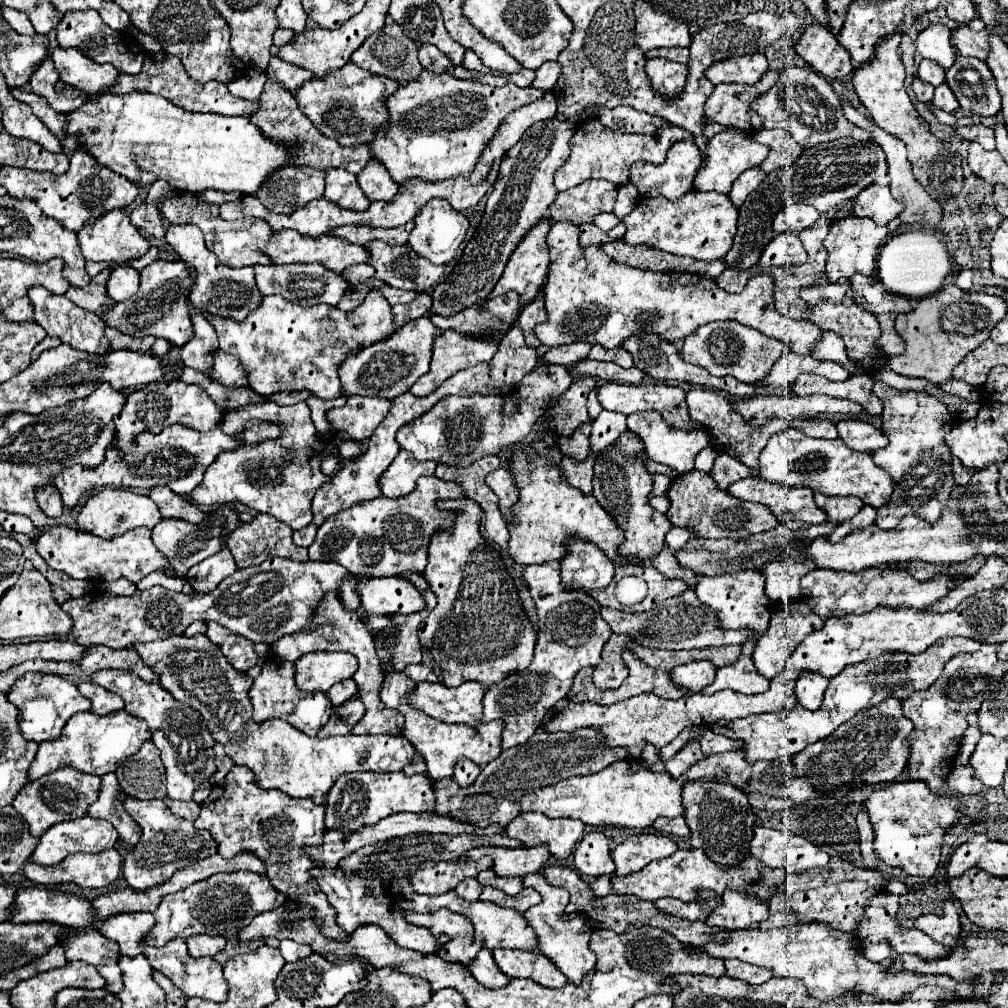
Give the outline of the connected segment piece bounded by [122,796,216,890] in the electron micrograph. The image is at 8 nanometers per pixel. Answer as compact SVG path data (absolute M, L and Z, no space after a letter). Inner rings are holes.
M126 796L124 808L142 828L140 842L126 854L122 864L122 876L132 890L148 890L158 886L176 870L216 854L216 842L212 842L212 836L206 830L196 830L184 818L176 818L162 800L138 800Z

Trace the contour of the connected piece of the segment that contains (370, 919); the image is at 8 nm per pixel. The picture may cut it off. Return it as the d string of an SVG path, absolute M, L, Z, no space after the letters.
M316 868L316 870L310 870L310 874L316 878L320 890L328 896L330 906L336 908L338 926L346 934L352 934L352 930L360 928L360 926L376 924L398 946L410 948L410 950L416 950L416 952L422 952L422 954L436 954L438 948L444 946L450 940L448 936L436 938L428 928L420 928L420 926L412 926L412 924L404 922L400 906L396 902L392 902L390 896L384 894L384 884L380 880L372 878L372 874L368 874L366 878L344 878L344 874L340 874L340 870L336 870L336 868Z

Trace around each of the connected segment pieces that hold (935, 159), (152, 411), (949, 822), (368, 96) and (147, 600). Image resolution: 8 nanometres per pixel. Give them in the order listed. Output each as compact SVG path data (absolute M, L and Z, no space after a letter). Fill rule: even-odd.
M896 32L896 34L892 34L892 38L886 38L884 42L880 42L880 46L876 46L876 58L872 58L872 62L868 62L868 66L862 66L854 72L852 84L856 88L860 102L866 106L866 110L870 112L874 122L882 130L894 134L896 138L900 138L906 144L908 160L914 168L914 176L924 186L924 190L934 200L954 198L962 192L962 186L964 186L962 156L958 150L948 150L948 144L938 140L930 132L928 122L924 118L920 118L910 96L906 94L906 88L904 88L906 70L898 56L900 38L902 38L902 32ZM930 168L932 168L932 176L926 176L926 172Z
M170 380L170 382L152 382L140 390L134 390L126 396L126 404L120 414L116 414L114 424L116 424L116 440L120 452L132 450L132 440L136 434L142 432L160 432L162 422L166 426L172 424L184 424L192 430L198 432L208 432L212 430L224 416L224 410L196 384L186 384L182 380Z
M898 782L898 784L888 784L884 788L874 790L862 806L870 814L870 822L874 826L874 850L876 850L876 854L888 866L898 866L906 874L932 878L932 874L940 862L940 850L944 846L942 838L952 826L956 826L960 822L962 804L952 794L946 794L946 792L936 794L936 792L928 790L928 786L924 782Z
M354 62L326 74L324 78L312 78L294 92L300 110L312 120L312 124L328 138L336 138L342 146L372 142L374 130L386 124L384 102L400 84L384 76L374 76Z
M268 558L260 566L236 570L232 576L228 576L216 590L208 594L176 594L162 586L154 586L150 590L136 590L132 596L116 596L116 594L100 594L96 596L80 596L72 598L62 604L62 610L72 616L74 630L72 636L82 646L108 646L108 648L128 648L134 642L152 642L162 640L174 634L182 634L194 620L214 620L228 628L230 632L244 636L252 642L264 642L274 644L280 636L298 632L304 628L314 614L316 602L328 592L336 590L340 582L348 576L348 572L336 564L336 562L294 562L288 558Z

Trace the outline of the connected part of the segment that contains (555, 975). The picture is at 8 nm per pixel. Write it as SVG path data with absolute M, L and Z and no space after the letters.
M496 948L492 954L498 968L508 978L528 978L546 988L560 988L568 982L564 974L560 974L560 970L556 970L556 966L552 966L552 962L548 962L540 952L532 954L526 950Z

